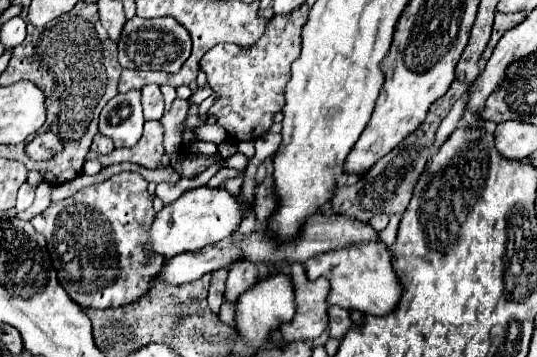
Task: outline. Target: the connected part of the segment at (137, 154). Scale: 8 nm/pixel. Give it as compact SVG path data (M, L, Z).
M146 121L142 139L128 149L114 149L110 155L98 155L102 167L110 167L116 163L138 163L146 169L156 169L160 165L160 157L164 155L162 147L164 127L160 121Z

